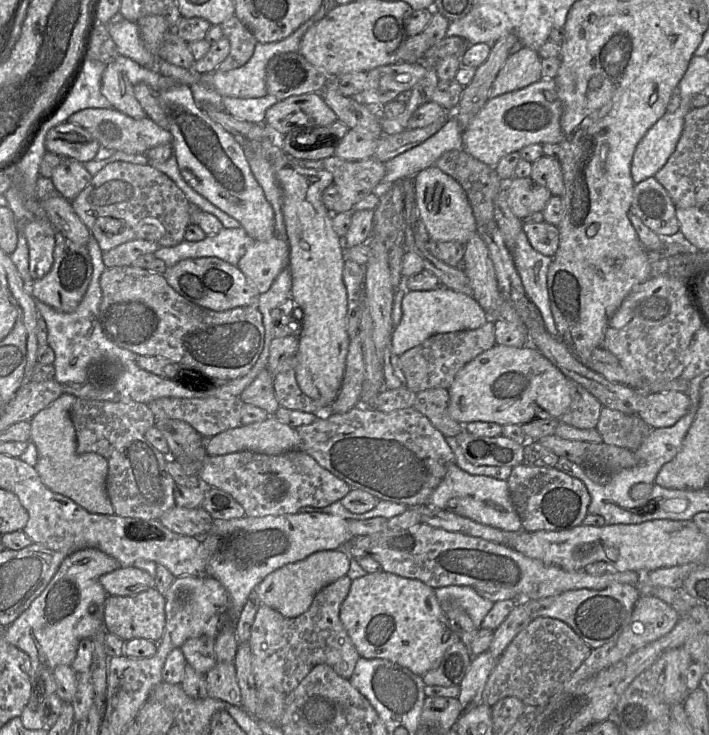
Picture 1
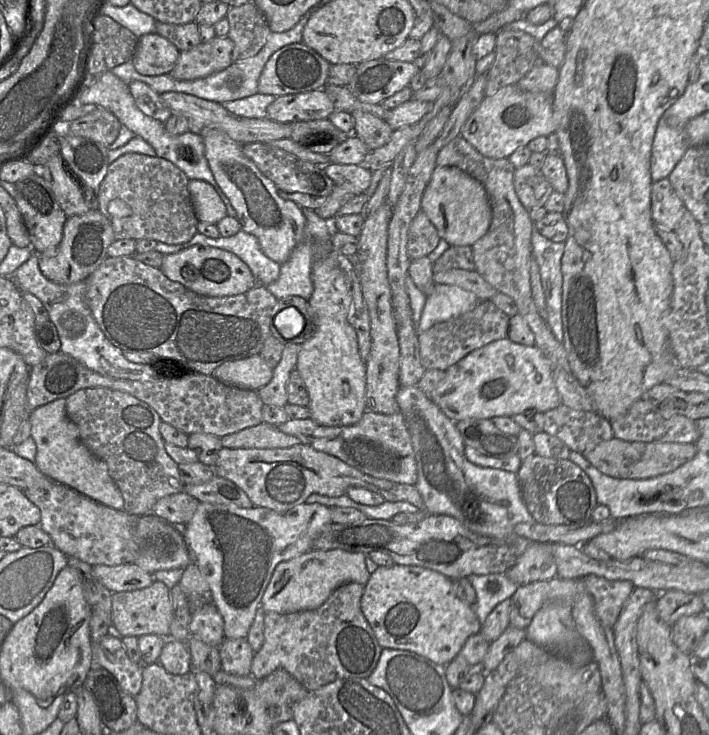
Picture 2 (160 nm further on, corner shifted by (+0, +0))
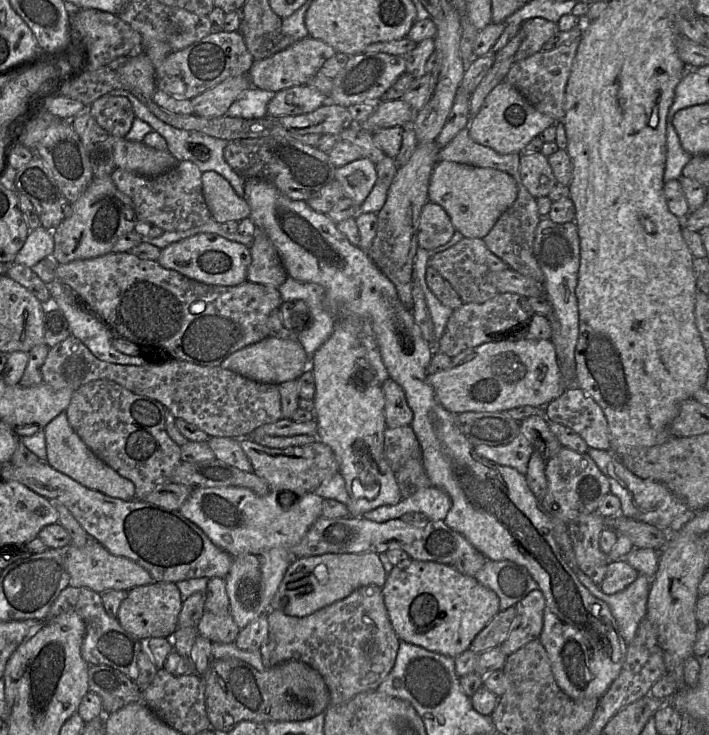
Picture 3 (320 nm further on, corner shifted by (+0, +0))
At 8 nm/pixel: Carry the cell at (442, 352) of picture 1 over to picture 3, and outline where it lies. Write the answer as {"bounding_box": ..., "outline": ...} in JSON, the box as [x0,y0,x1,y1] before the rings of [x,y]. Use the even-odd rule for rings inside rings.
{"bounding_box":[434,293,533,358],"outline":[[[501,293],[483,303],[463,303],[453,310],[442,337],[434,343],[434,349],[453,358],[484,343],[525,338],[525,327],[533,314],[526,297],[514,293]]]}

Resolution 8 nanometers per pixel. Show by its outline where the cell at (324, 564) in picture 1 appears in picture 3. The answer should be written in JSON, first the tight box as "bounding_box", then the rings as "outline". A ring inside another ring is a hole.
{"bounding_box":[269,552,387,617],"outline":[[[375,552],[326,553],[294,558],[271,601],[269,610],[280,610],[296,617],[307,616],[347,597],[362,586],[383,587],[387,575],[380,555]]]}

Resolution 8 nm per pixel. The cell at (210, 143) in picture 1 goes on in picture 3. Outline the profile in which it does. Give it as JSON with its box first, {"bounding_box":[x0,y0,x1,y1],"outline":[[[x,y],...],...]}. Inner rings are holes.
{"bounding_box":[244,178,627,700],"outline":[[[247,178],[244,199],[250,207],[249,219],[258,232],[265,233],[275,246],[289,277],[315,283],[325,290],[325,307],[336,318],[368,319],[377,340],[382,362],[390,378],[402,387],[413,412],[410,425],[421,449],[421,459],[431,485],[445,491],[451,498],[451,508],[445,523],[463,535],[486,559],[509,560],[525,567],[537,582],[545,597],[543,628],[539,640],[547,651],[552,672],[560,689],[574,700],[600,698],[618,677],[624,664],[627,643],[622,637],[610,608],[584,586],[567,563],[554,540],[554,528],[532,490],[526,476],[510,466],[503,466],[480,457],[456,425],[457,414],[447,411],[438,402],[435,391],[427,381],[427,367],[435,349],[423,336],[412,312],[402,303],[394,284],[372,262],[359,246],[352,245],[327,214],[314,211],[303,200],[291,200],[271,184]]]}

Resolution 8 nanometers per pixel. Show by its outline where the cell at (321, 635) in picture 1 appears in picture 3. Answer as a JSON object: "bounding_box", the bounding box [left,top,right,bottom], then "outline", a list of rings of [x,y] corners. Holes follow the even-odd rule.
{"bounding_box":[266,586,400,705],"outline":[[[362,586],[347,597],[303,617],[290,616],[280,610],[269,610],[267,619],[270,632],[276,640],[276,647],[266,668],[288,660],[299,660],[317,670],[323,677],[332,705],[342,705],[357,694],[377,690],[393,668],[400,638],[396,634],[385,606],[382,587]]]}

